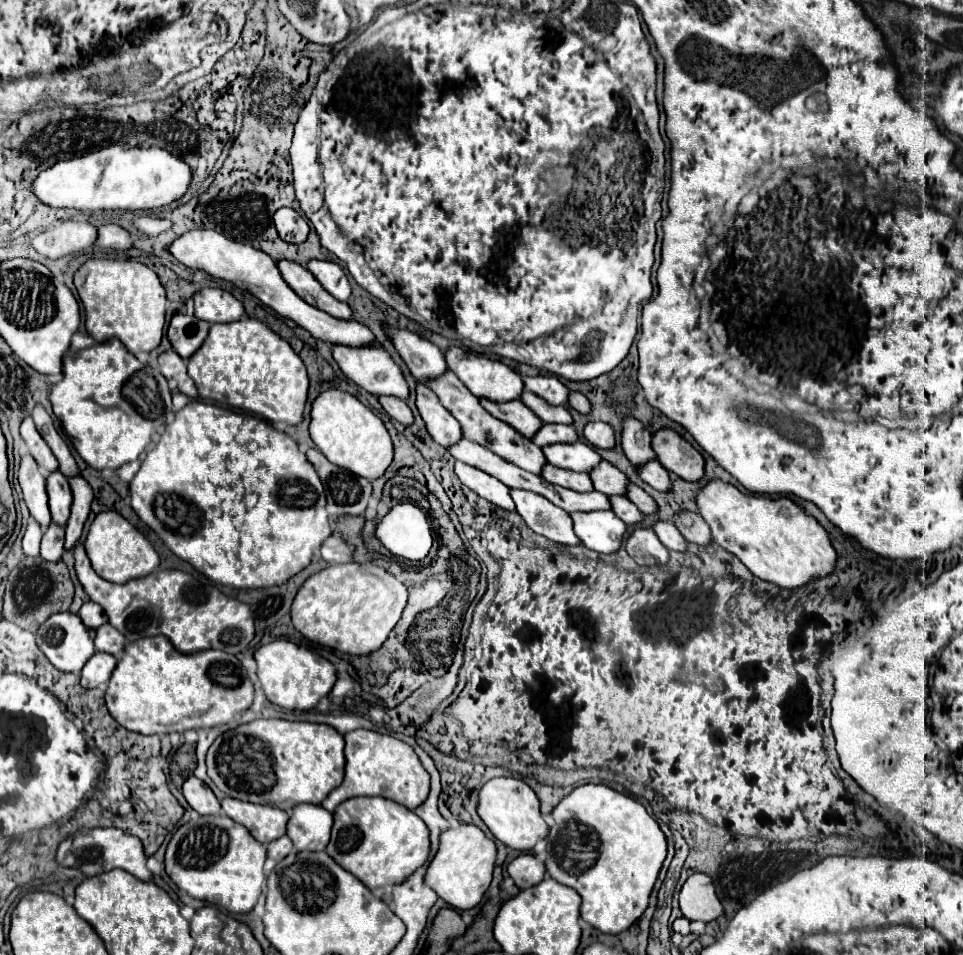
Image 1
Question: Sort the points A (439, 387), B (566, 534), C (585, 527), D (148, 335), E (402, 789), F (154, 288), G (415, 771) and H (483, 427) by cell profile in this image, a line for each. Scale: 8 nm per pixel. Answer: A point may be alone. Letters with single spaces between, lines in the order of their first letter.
A H
B
C
D F
E G

